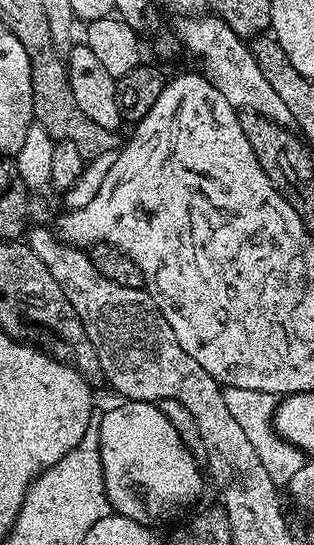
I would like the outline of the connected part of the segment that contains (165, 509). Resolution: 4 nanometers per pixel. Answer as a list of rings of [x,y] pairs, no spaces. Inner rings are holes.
[[[120,401],[117,407],[112,407],[104,416],[99,416],[98,422],[104,492],[115,514],[128,517],[131,521],[155,525],[154,523],[160,523],[199,501],[205,479],[201,464],[190,453],[190,449],[186,449],[182,437],[178,437],[178,429],[166,421],[157,404]]]

